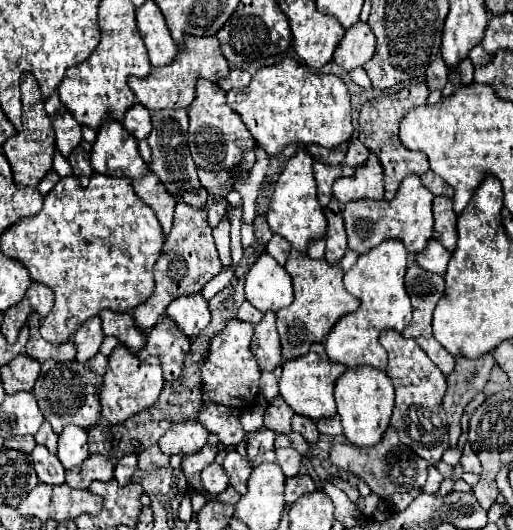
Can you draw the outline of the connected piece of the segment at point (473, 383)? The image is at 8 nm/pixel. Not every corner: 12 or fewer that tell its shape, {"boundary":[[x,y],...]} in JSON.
{"boundary":[[491,353],[457,357],[447,377],[443,409],[449,441],[457,445],[465,405],[485,387],[495,365]]}

